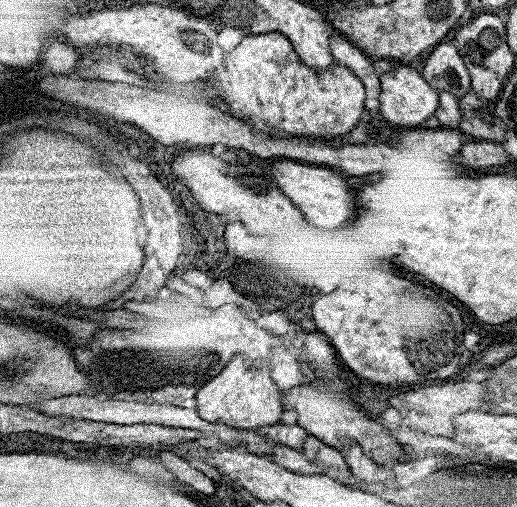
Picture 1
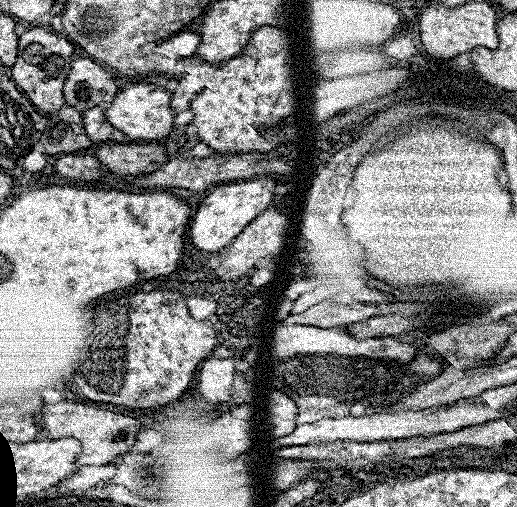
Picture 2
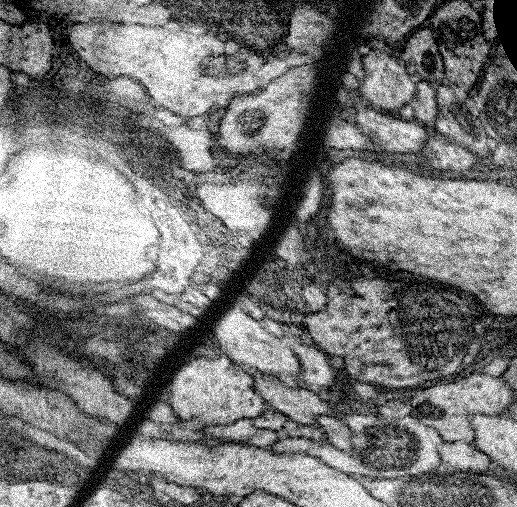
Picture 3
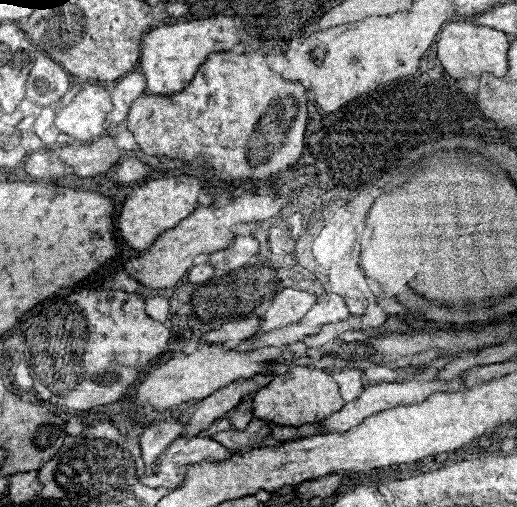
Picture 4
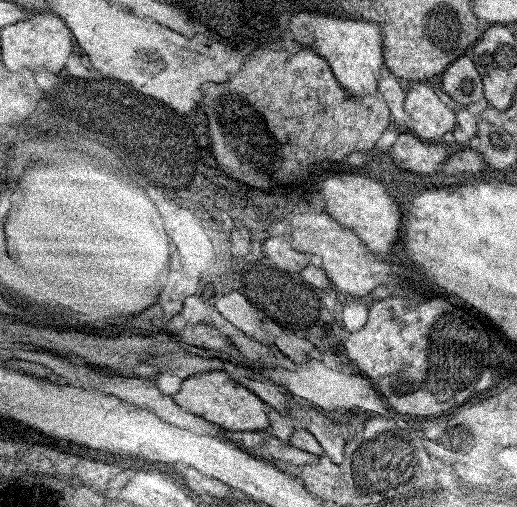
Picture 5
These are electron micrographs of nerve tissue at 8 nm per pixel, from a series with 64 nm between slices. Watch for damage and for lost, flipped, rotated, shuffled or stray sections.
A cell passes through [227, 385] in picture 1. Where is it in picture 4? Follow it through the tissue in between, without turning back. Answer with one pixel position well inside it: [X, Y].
[301, 395]

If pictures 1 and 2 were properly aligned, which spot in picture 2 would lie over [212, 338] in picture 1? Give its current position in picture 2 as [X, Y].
[283, 347]

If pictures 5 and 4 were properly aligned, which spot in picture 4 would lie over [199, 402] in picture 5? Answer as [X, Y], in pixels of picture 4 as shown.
[322, 405]

